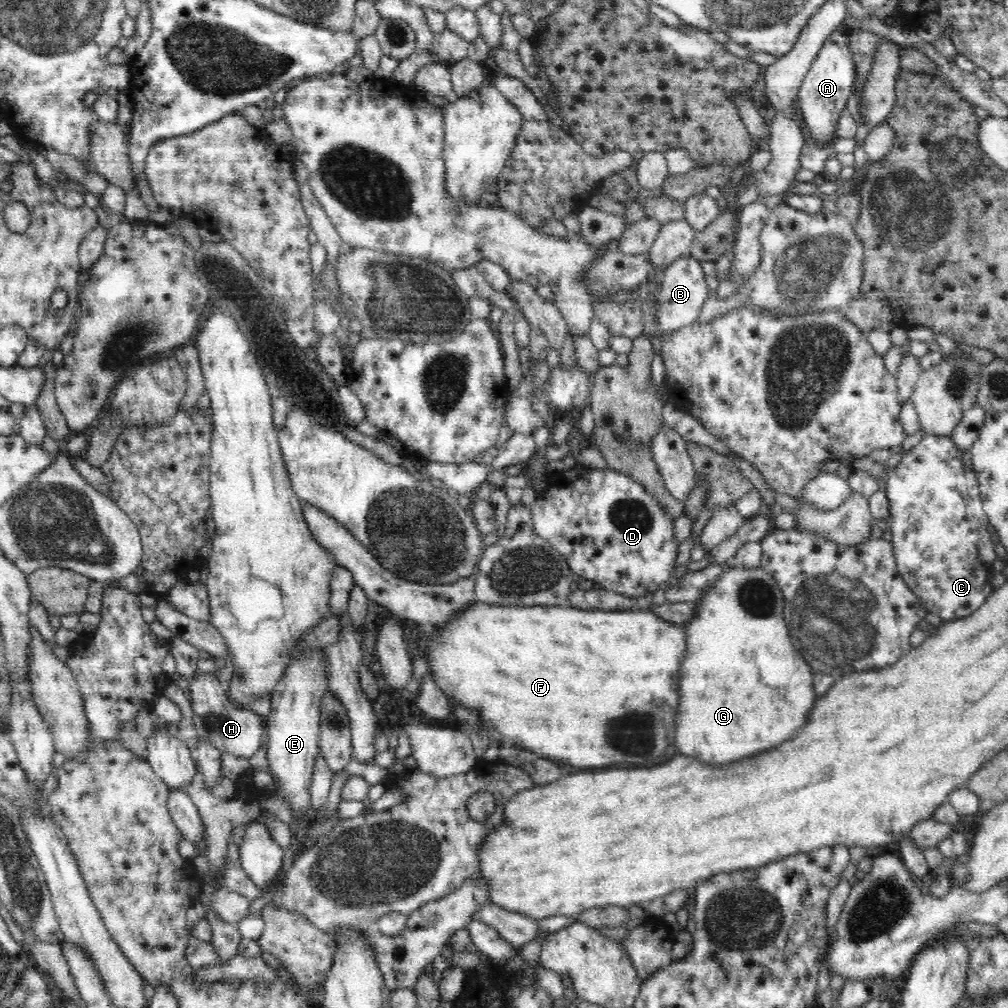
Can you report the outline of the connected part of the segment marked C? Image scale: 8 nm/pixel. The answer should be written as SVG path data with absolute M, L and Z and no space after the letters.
M925 435L925 437L911 449L904 456L903 459L895 466L894 469L890 470L887 474L886 479L886 489L889 500L889 519L892 524L890 524L890 529L892 530L892 548L894 552L894 557L896 557L896 567L898 567L898 573L906 582L908 588L911 592L918 596L918 599L922 602L922 605L927 609L927 613L932 613L938 615L943 622L960 620L961 618L970 616L974 611L980 609L982 604L986 602L988 596L993 592L993 587L990 584L990 574L986 570L986 563L984 563L984 574L980 576L976 570L980 568L978 564L978 546L979 543L979 529L982 528L980 524L980 516L984 516L983 504L980 498L973 499L970 496L968 483L967 483L967 471L964 470L964 464L962 464L962 454L963 452L956 447L952 437L942 436L942 435Z

